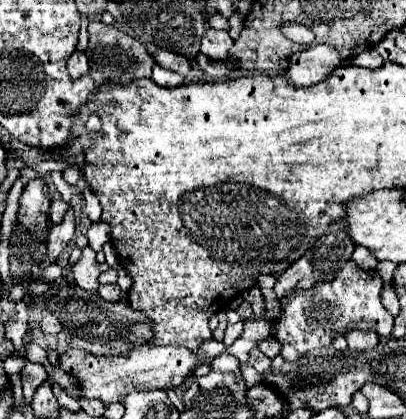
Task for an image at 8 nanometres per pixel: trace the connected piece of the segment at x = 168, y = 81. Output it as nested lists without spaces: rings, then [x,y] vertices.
[[[158,63],[154,65],[152,79],[154,79],[158,85],[162,85],[162,87],[176,87],[176,85],[180,85],[180,83],[184,81],[182,75],[176,75],[176,73],[172,73],[172,71],[164,69],[164,67],[158,67]]]

